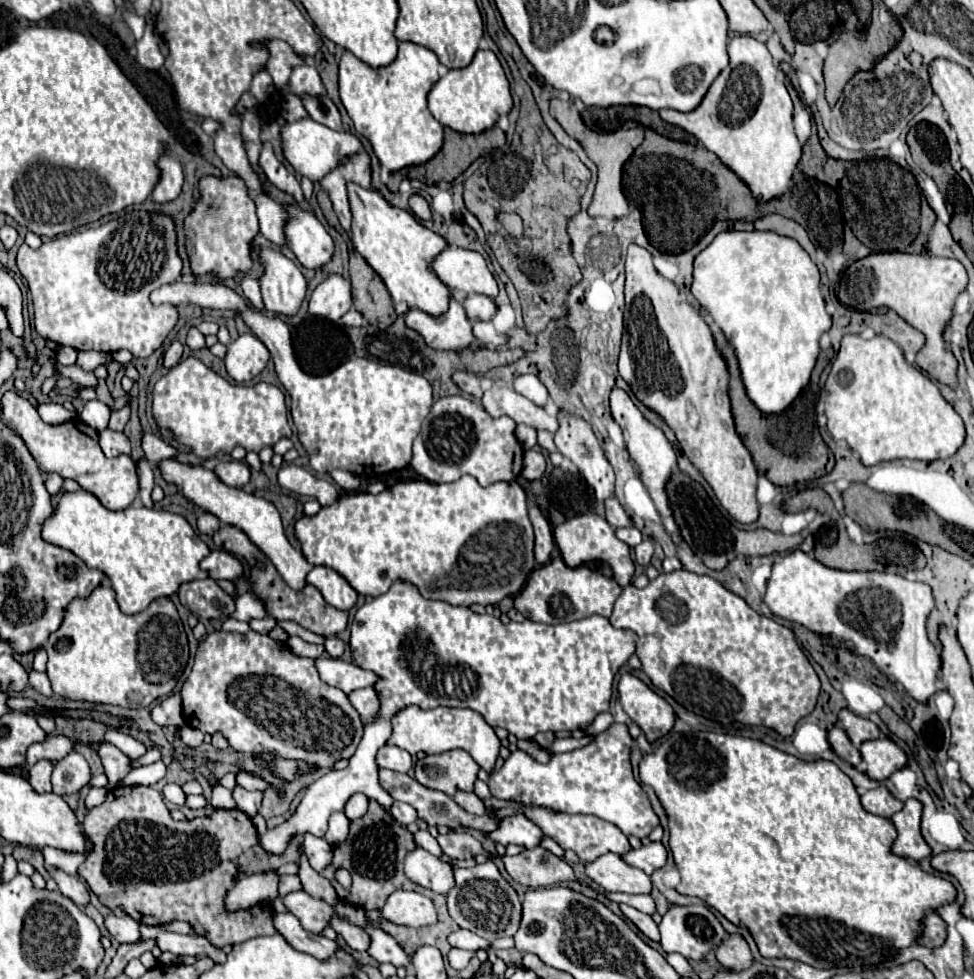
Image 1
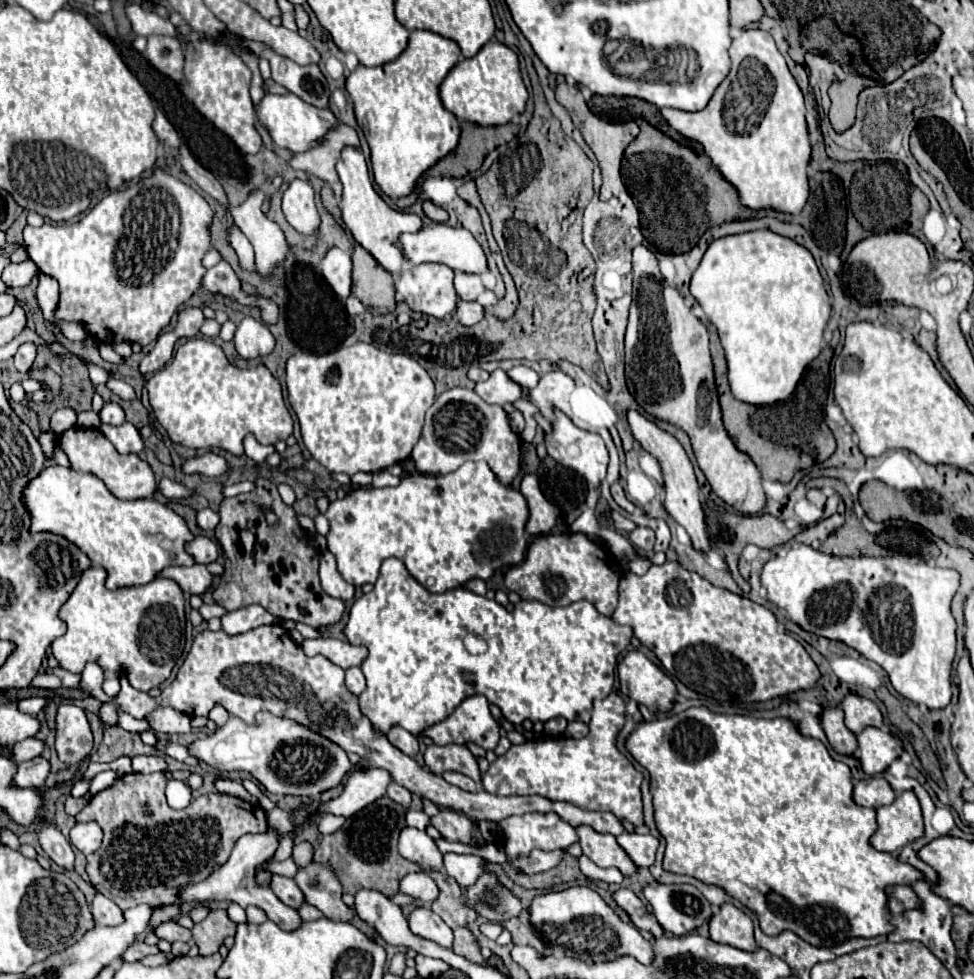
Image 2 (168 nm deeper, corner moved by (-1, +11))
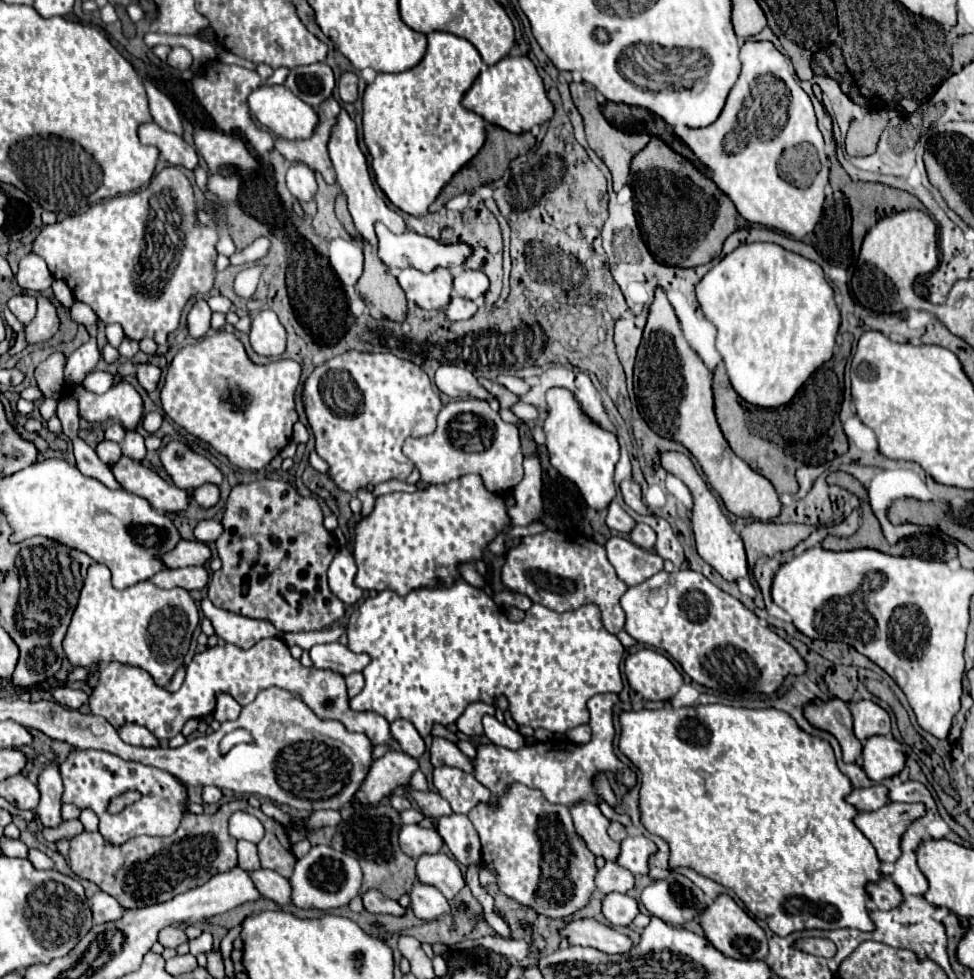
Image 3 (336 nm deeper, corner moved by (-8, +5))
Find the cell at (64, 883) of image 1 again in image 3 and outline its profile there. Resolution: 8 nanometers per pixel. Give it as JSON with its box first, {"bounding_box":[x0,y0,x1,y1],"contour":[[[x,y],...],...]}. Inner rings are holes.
{"bounding_box":[37,766,63,828],"contour":[[[49,766],[39,776],[39,792],[41,802],[37,806],[37,816],[45,828],[57,828],[63,824],[61,818],[61,794],[63,794],[63,782],[57,766]]]}

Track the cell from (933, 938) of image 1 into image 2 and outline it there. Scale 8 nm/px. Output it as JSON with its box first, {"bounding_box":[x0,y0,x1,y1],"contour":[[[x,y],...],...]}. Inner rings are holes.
{"bounding_box":[886,884,920,914],"contour":[[[906,884],[888,886],[886,896],[888,896],[888,904],[890,904],[892,914],[902,914],[908,908],[920,906],[920,900],[916,898],[914,890],[910,890],[910,886],[906,886]]]}

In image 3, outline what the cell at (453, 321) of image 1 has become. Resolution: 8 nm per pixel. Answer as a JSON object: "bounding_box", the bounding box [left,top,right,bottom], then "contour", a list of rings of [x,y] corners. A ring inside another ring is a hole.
{"bounding_box":[397,268,453,310],"contour":[[[405,268],[397,276],[407,300],[415,302],[423,310],[443,310],[451,300],[453,276],[447,268],[437,268],[429,274]]]}

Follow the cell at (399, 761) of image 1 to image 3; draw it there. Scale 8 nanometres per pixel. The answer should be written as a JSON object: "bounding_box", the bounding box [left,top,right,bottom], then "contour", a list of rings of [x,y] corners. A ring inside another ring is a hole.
{"bounding_box":[391,720,425,758],"contour":[[[397,720],[391,724],[391,734],[393,738],[399,742],[401,750],[413,758],[419,758],[425,752],[425,742],[423,738],[417,734],[415,726],[407,720]]]}

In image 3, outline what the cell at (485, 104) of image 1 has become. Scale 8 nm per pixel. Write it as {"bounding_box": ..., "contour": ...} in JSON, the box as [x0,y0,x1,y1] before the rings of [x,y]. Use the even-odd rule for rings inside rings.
{"bounding_box":[461,56,553,134],"contour":[[[505,56],[497,64],[483,68],[473,86],[465,92],[461,104],[479,114],[485,122],[501,126],[513,134],[529,132],[533,126],[539,126],[553,116],[553,104],[547,98],[543,80],[533,62],[525,56]]]}

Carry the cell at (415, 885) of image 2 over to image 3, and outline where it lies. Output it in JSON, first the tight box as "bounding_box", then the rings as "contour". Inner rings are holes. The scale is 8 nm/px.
{"bounding_box":[417,852,463,902],"contour":[[[443,852],[419,858],[417,860],[417,878],[421,884],[437,888],[449,902],[463,888],[463,876],[459,872],[457,862]]]}

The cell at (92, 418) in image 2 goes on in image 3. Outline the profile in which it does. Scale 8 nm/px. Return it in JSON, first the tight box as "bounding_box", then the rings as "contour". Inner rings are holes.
{"bounding_box":[95,440,121,464],"contour":[[[109,440],[99,442],[97,448],[95,448],[95,452],[97,452],[97,456],[101,458],[101,462],[105,462],[105,464],[113,464],[113,462],[117,462],[117,458],[121,456],[119,444],[117,444],[117,442],[109,442]]]}

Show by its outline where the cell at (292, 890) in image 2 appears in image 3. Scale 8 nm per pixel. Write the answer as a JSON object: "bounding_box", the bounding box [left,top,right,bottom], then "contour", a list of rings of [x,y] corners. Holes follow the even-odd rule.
{"bounding_box":[251,870,291,906],"contour":[[[255,870],[251,872],[251,880],[255,884],[255,888],[269,900],[277,902],[279,906],[291,904],[291,884],[287,878],[283,878],[281,874],[273,872],[273,870]]]}

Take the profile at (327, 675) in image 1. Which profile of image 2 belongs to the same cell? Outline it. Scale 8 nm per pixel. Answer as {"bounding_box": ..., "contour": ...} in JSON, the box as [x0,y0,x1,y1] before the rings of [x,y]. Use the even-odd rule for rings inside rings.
{"bounding_box":[302,638,368,668],"contour":[[[314,638],[314,640],[304,640],[302,650],[306,656],[316,656],[322,654],[330,662],[334,662],[340,668],[352,668],[352,666],[362,666],[364,658],[368,656],[366,648],[362,646],[352,646],[348,642],[336,640],[336,638]]]}

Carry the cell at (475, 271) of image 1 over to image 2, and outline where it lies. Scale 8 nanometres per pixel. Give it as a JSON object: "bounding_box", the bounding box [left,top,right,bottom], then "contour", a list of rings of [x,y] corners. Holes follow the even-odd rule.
{"bounding_box":[396,224,488,274],"contour":[[[448,224],[424,226],[422,230],[418,230],[414,234],[400,234],[396,244],[398,244],[398,248],[402,248],[402,254],[406,256],[406,260],[410,264],[442,262],[456,272],[470,272],[470,274],[488,272],[486,256],[484,256],[482,246],[476,242],[476,238],[466,228],[452,228]]]}

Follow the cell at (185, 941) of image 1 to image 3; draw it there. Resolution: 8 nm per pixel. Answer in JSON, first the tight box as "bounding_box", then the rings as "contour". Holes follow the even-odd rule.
{"bounding_box":[159,926,189,948],"contour":[[[167,926],[165,930],[161,930],[159,934],[159,942],[165,946],[165,948],[177,948],[179,944],[183,942],[189,942],[189,938],[185,936],[185,932],[177,926]]]}

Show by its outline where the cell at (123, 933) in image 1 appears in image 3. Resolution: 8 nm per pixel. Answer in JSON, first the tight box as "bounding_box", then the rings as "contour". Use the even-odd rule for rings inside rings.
{"bounding_box":[91,892,125,924],"contour":[[[97,892],[91,898],[91,912],[93,912],[95,924],[115,922],[117,918],[121,918],[125,914],[125,910],[119,906],[119,902],[105,892]]]}

